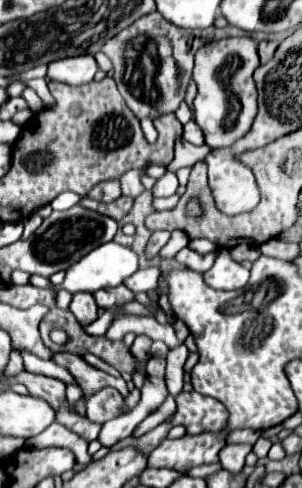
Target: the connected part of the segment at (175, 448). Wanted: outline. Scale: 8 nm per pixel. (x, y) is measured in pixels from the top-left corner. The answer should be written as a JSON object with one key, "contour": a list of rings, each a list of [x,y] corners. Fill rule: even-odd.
{"contour":[[[203,432],[199,436],[183,436],[177,440],[165,438],[149,456],[147,468],[173,468],[185,472],[191,466],[217,462],[217,452],[225,446],[225,434]]]}

